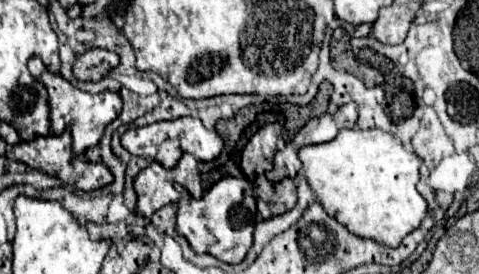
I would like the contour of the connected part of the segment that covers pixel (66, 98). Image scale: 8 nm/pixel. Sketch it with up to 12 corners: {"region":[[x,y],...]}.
{"region":[[48,69],[38,79],[48,89],[50,123],[66,123],[72,151],[94,147],[118,113]]}

